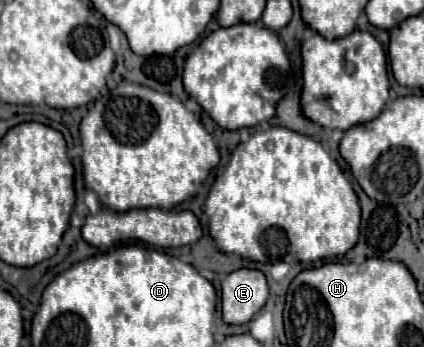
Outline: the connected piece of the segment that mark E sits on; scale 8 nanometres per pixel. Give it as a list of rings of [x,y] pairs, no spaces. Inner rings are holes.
[[[239,269],[221,283],[223,321],[229,325],[247,323],[267,301],[267,279],[257,269]]]

